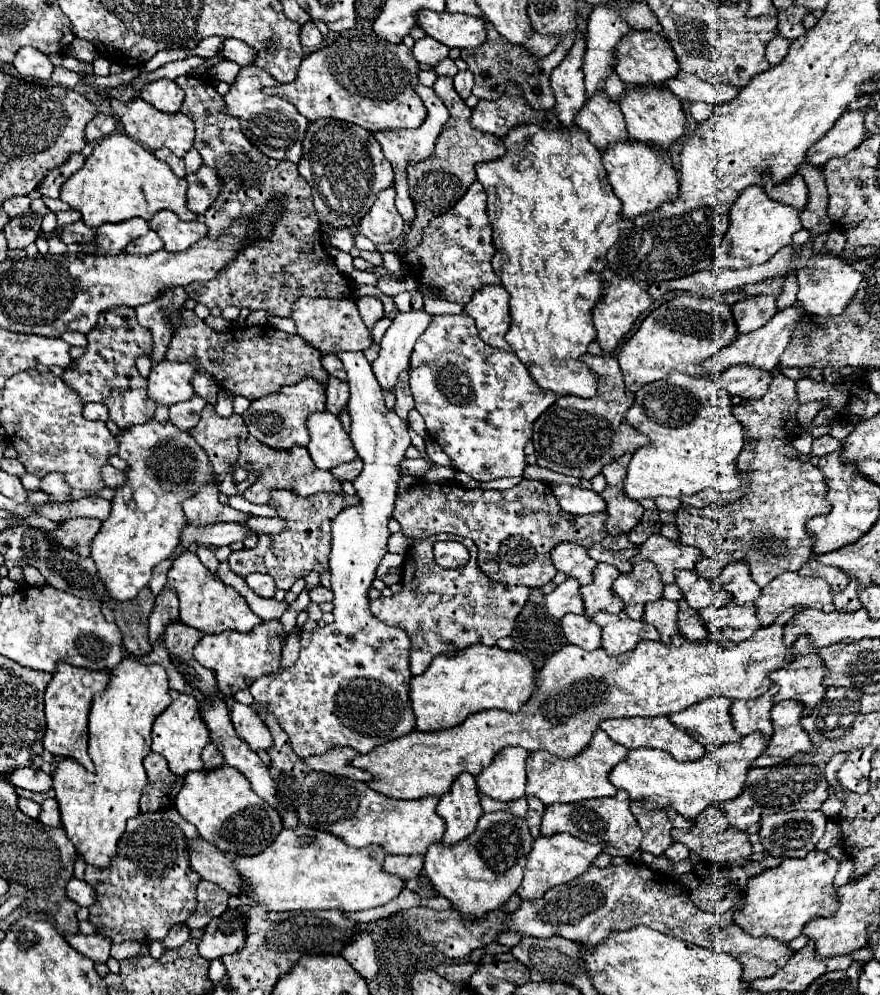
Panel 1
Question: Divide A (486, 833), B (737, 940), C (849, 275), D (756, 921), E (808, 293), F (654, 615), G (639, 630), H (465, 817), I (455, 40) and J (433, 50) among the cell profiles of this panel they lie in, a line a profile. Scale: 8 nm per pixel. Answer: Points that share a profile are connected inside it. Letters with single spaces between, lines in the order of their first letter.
A
B
C E
D
F
G
H
I
J

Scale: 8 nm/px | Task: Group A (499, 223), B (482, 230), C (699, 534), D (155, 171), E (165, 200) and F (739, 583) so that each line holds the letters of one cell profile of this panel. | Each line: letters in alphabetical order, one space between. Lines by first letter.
A
B
C
D E
F

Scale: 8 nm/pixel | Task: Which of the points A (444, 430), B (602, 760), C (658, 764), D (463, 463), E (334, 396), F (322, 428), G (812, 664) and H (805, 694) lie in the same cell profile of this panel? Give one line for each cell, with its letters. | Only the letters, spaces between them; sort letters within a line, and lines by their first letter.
A D
B
C
E
F
G H

